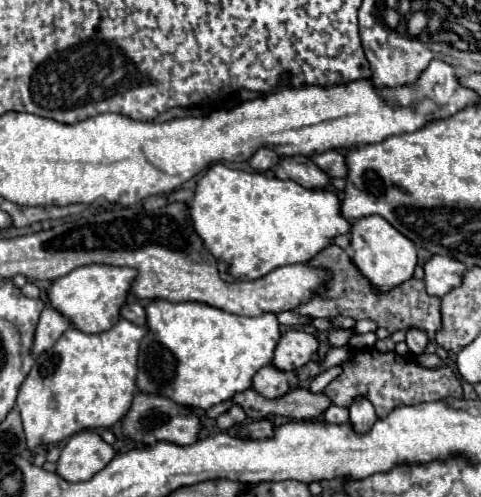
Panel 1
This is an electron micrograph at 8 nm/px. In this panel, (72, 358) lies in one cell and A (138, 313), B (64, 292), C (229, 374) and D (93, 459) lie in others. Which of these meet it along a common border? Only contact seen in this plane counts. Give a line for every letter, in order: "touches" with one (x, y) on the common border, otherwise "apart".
A: touches (132, 322)
B: touches (95, 332)
C: touches (138, 355)
D: touches (79, 432)

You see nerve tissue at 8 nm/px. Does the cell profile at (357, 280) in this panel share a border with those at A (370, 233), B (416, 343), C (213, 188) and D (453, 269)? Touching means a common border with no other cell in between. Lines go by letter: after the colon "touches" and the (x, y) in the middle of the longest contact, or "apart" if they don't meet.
A: touches (371, 283)
B: touches (420, 330)
C: touches (320, 251)
D: touches (427, 292)

